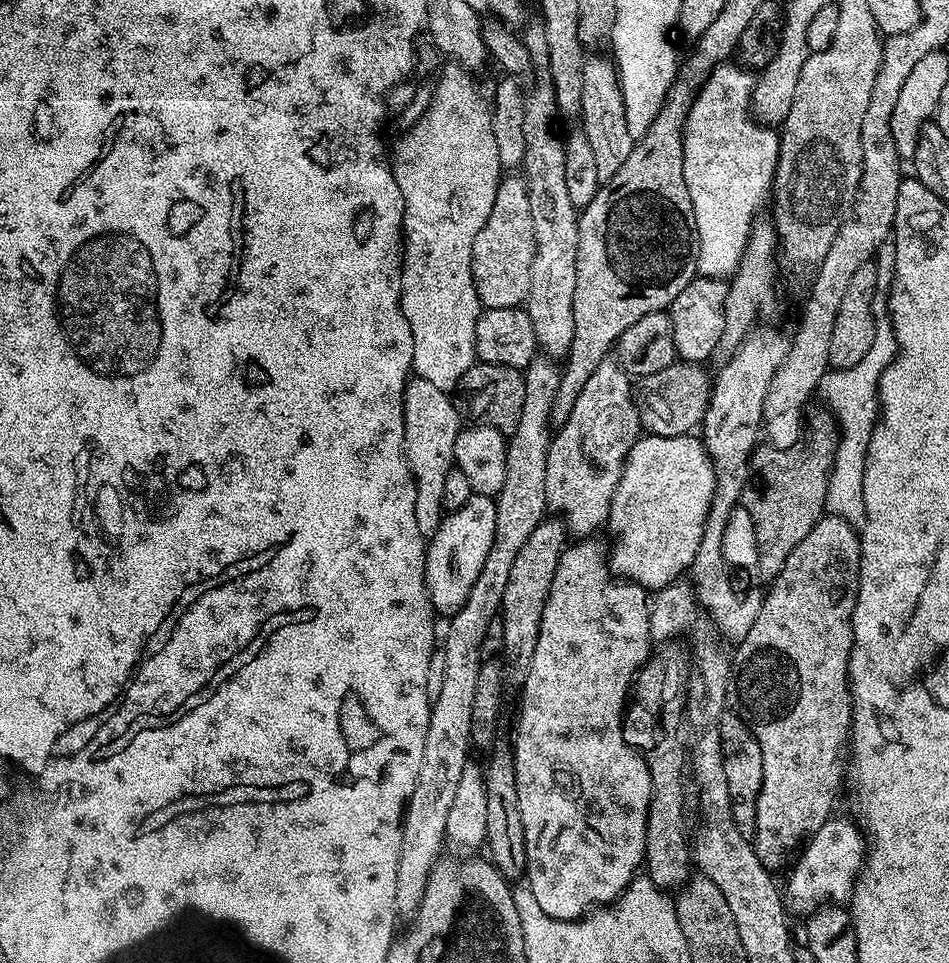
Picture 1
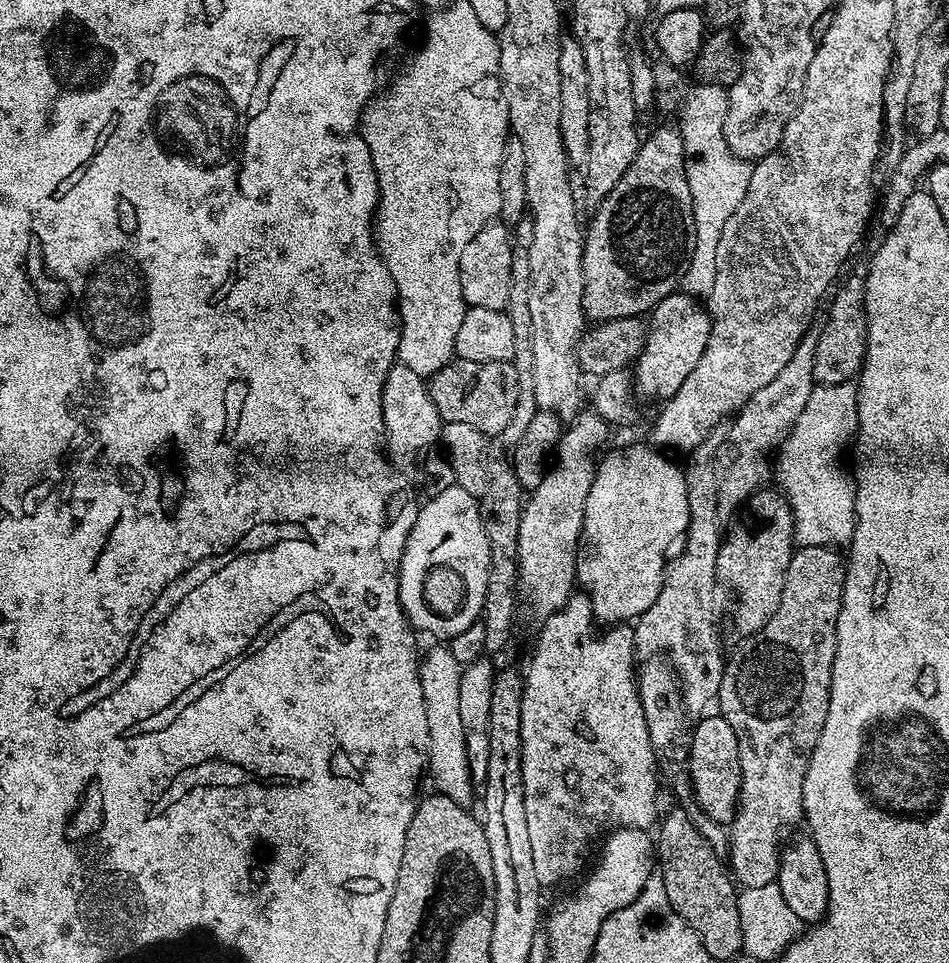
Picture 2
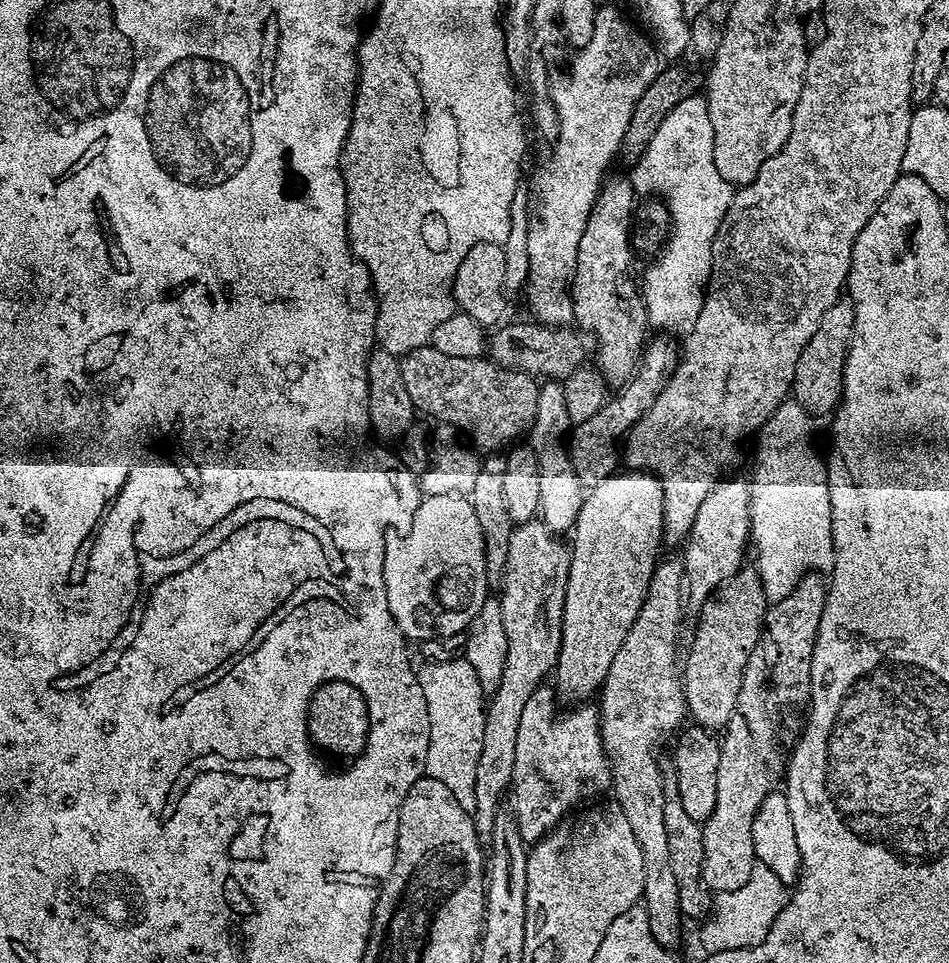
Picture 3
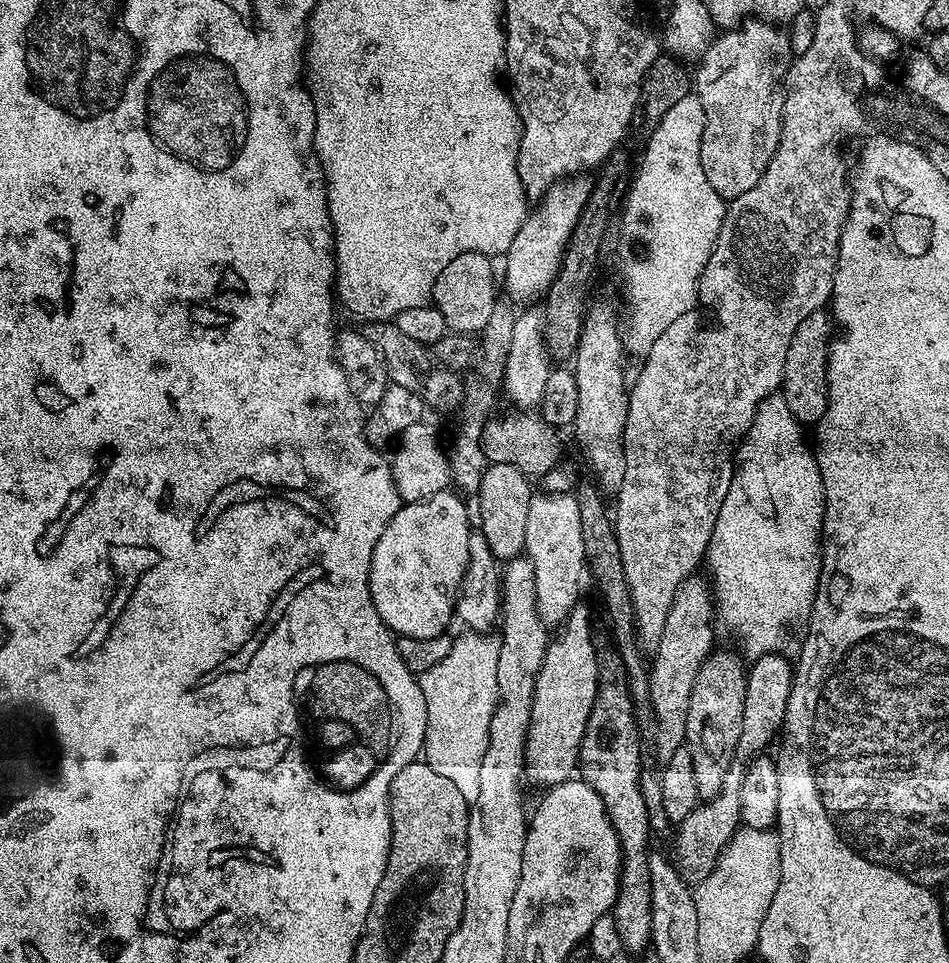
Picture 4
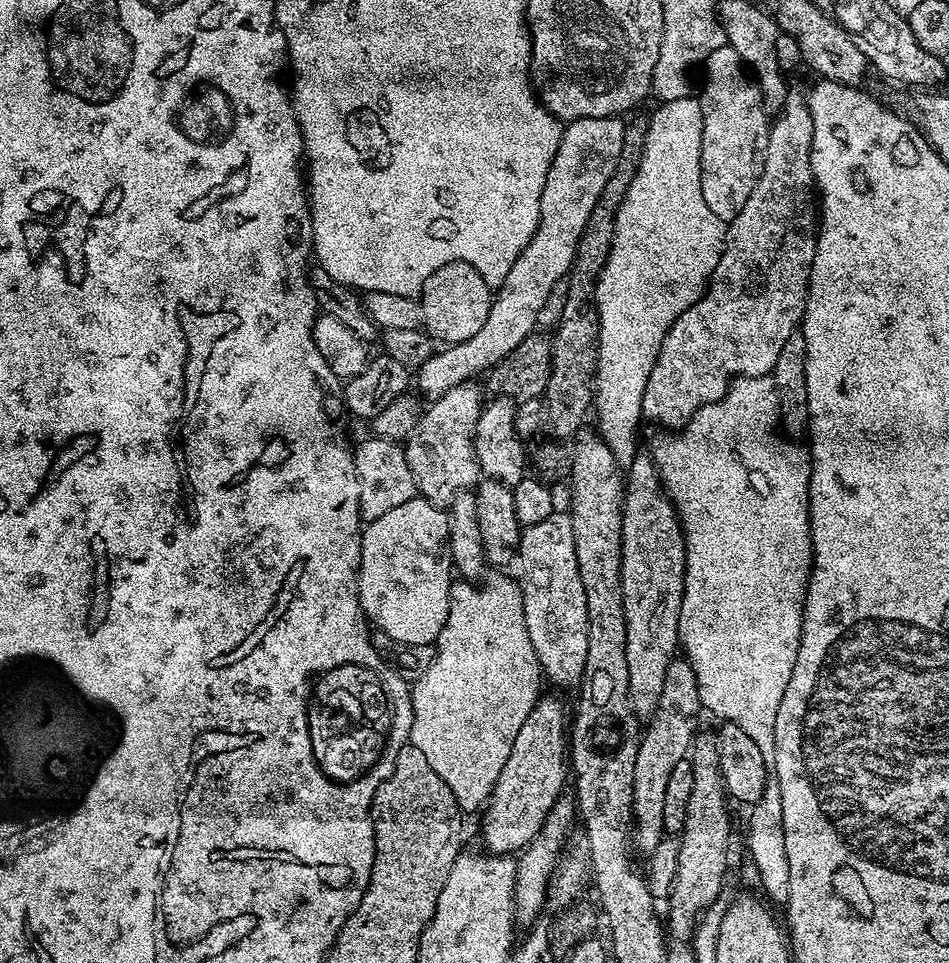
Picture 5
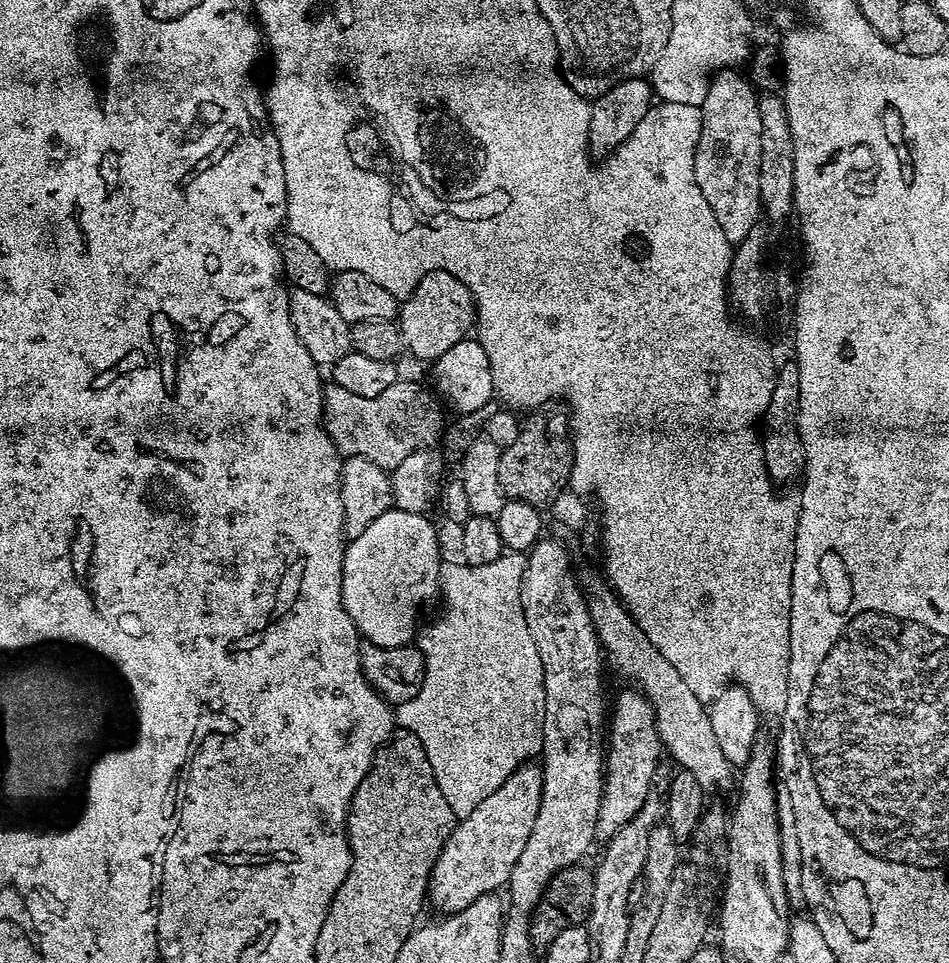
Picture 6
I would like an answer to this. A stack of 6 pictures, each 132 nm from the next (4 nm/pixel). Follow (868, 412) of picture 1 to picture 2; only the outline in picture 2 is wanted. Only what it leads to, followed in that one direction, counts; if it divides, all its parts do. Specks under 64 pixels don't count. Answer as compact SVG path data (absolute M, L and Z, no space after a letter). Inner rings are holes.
M851 380L841 384L816 384L802 414L798 414L796 427L778 449L778 459L774 464L774 476L780 479L779 487L788 499L794 518L795 543L806 546L851 545L856 525L856 485L851 471L844 469L844 451L849 451L858 426L858 398L856 384Z

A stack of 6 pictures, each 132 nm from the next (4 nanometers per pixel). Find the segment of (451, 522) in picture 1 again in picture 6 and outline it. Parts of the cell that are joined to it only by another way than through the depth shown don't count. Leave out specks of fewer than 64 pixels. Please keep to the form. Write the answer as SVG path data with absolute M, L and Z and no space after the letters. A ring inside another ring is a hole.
M393 506L386 514L378 514L362 534L347 541L342 562L342 602L346 614L350 614L354 626L369 644L395 648L411 645L418 632L416 619L420 616L420 607L427 600L437 599L442 557L436 528L428 519L425 514L410 514Z

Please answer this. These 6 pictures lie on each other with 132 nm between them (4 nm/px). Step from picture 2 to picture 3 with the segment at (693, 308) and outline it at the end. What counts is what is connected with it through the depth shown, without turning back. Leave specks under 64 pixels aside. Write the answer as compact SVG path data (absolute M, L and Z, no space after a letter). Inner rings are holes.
M656 340L645 347L640 357L640 366L631 380L619 389L620 392L605 400L602 410L594 414L594 418L586 418L586 422L575 425L570 432L570 451L572 467L580 475L585 485L591 486L608 476L615 476L622 464L622 441L635 424L654 406L654 398L664 388L664 383L671 376L678 359L678 344L672 340Z

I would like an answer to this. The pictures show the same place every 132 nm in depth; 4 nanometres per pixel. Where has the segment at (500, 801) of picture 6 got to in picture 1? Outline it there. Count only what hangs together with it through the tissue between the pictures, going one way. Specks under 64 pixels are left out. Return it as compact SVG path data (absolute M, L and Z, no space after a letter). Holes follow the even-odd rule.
M641 435L624 463L622 478L614 490L610 502L607 531L612 531L616 541L610 544L608 566L613 576L639 584L645 590L659 590L677 583L680 576L691 569L694 554L698 554L698 542L702 542L702 530L710 510L710 502L716 479L712 460L704 449L703 439L695 435L654 436Z

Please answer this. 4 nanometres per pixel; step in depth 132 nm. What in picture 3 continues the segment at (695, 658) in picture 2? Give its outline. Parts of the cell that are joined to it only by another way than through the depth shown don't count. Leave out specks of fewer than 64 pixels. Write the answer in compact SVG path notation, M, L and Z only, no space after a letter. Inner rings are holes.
M661 559L652 572L642 610L638 610L638 618L634 618L634 626L630 626L630 634L626 634L618 654L614 654L610 674L606 674L598 693L600 737L608 765L612 767L610 788L616 791L614 802L622 814L626 814L634 829L634 838L638 838L638 846L642 849L642 903L648 912L654 938L665 946L679 942L682 913L665 833L662 774L656 747L668 735L671 737L686 720L684 681L678 667L678 656L676 660L680 619L686 613L685 592L683 559Z

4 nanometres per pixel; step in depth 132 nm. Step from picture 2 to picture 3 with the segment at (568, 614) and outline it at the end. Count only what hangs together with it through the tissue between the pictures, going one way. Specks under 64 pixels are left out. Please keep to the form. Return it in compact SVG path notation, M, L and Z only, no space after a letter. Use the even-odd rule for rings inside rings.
M551 687L536 688L522 710L522 719L518 726L514 774L510 785L510 812L516 817L520 837L525 842L541 840L577 807L575 804L579 800L598 795L603 788L607 789L612 783L612 767L608 765L608 756L604 753L603 740L600 737L599 711L595 707L576 706L573 707L576 708L573 712L564 712L559 716L556 713L556 704L558 705L558 696Z

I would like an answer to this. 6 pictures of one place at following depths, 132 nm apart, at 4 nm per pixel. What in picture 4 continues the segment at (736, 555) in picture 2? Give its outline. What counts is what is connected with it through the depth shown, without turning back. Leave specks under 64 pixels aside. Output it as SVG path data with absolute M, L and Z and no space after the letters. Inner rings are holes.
M713 650L706 662L702 662L702 670L698 670L698 678L694 678L694 690L690 690L690 710L686 710L684 742L694 761L694 778L698 781L698 794L704 802L714 799L718 790L722 790L722 782L726 782L726 770L730 770L737 759L738 742L742 738L742 706L746 702L748 674L746 664L743 664L745 661L735 651L732 652Z

